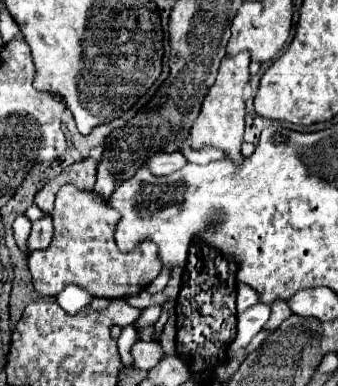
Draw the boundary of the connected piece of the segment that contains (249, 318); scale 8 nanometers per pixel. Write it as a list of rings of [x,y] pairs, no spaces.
[[[258,303],[258,305],[252,305],[250,309],[246,309],[244,313],[238,315],[238,337],[234,341],[234,345],[230,345],[230,355],[236,353],[238,349],[244,349],[252,337],[266,325],[266,321],[270,319],[270,305],[266,303]]]

